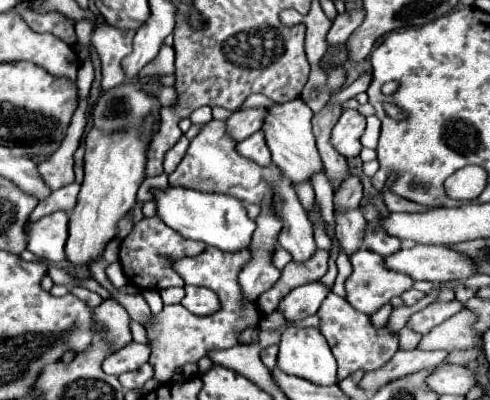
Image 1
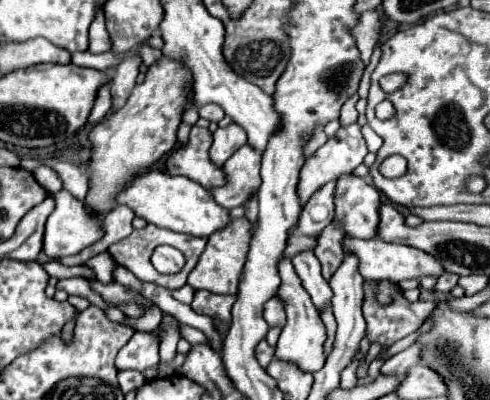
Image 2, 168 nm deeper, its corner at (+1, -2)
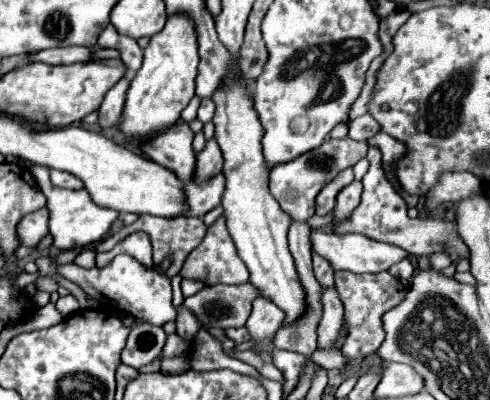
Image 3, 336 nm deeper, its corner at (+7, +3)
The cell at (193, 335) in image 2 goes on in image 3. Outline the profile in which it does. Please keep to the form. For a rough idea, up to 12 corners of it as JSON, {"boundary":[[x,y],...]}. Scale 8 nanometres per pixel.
{"boundary":[[120,254],[58,274],[154,326],[176,322],[170,280]]}

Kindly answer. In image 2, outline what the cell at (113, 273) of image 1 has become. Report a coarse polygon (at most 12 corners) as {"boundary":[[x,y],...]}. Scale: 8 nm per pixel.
{"boundary":[[108,253],[88,259],[96,279],[110,283],[116,263]]}

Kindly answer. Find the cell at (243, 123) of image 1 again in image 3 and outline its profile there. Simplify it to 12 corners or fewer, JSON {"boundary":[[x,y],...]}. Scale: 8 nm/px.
{"boundary":[[216,138],[196,156],[196,180],[222,170],[222,152]]}

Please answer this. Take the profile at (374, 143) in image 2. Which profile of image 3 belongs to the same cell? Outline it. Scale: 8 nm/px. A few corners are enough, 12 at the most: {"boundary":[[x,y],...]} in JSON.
{"boundary":[[368,148],[362,200],[338,234],[358,232],[414,256],[470,258],[454,220],[408,218]]}

